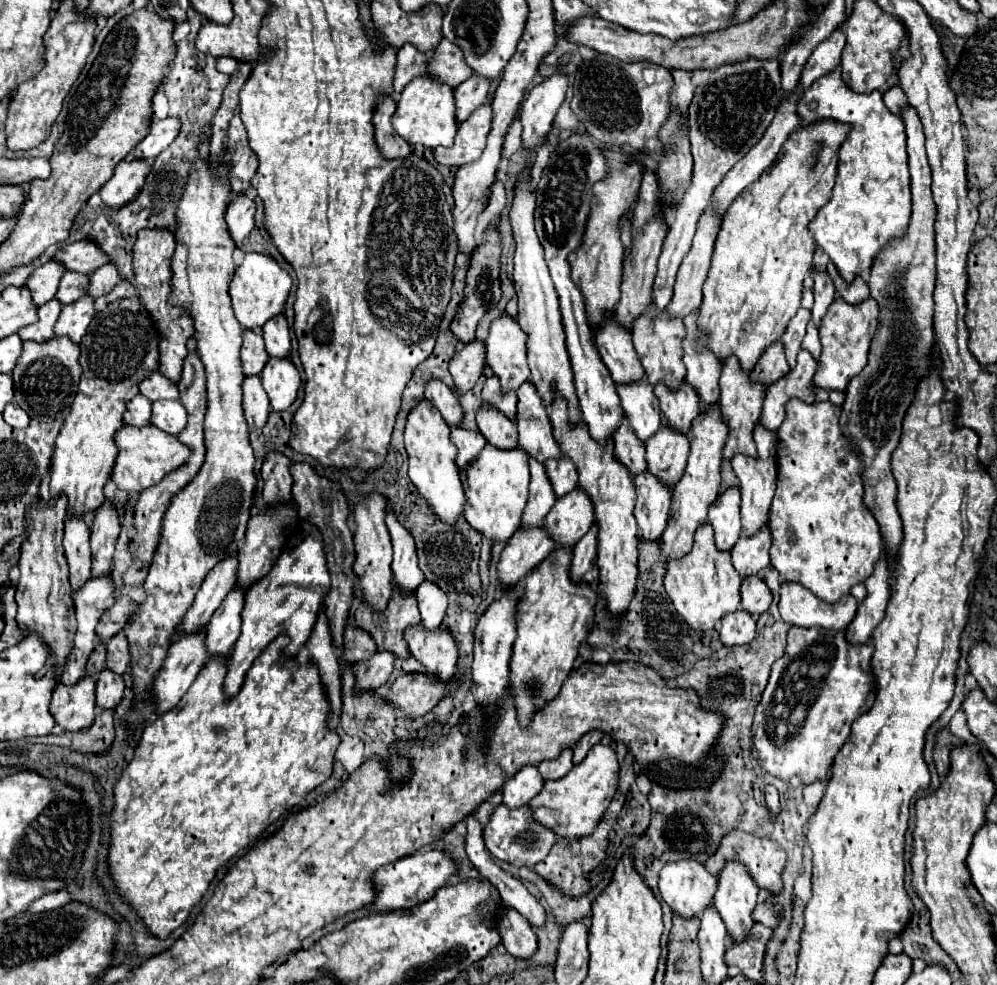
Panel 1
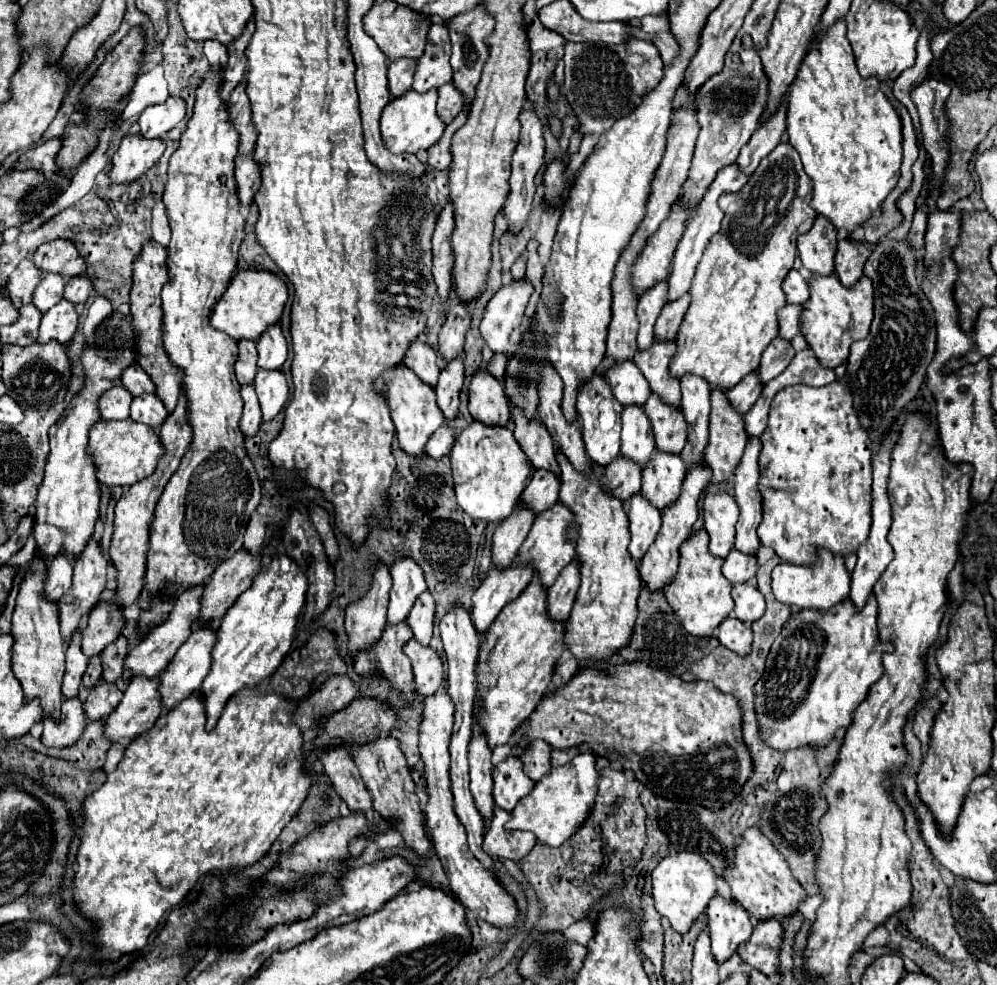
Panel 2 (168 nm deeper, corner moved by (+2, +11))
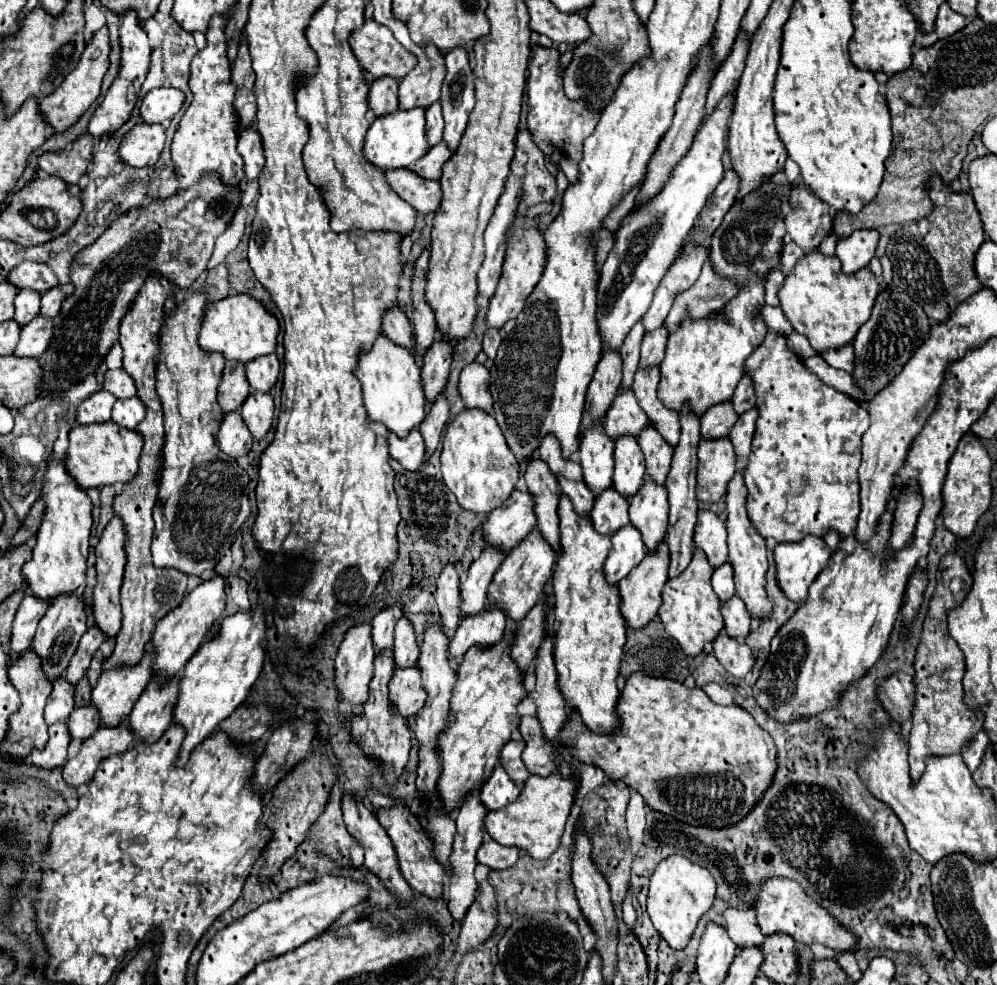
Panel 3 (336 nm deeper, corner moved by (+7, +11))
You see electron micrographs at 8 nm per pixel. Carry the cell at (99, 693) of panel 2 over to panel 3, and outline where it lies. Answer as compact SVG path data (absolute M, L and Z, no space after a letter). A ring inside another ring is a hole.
M93 705L75 709L75 711L69 715L67 725L69 725L69 735L71 735L71 739L81 739L81 741L85 741L87 737L91 737L91 735L99 729L99 713L97 713L97 709L95 709Z

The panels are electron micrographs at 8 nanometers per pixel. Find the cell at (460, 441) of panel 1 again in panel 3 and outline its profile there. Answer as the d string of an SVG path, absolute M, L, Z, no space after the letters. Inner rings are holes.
M413 429L413 433L409 433L409 437L397 437L395 433L389 433L387 449L389 449L389 457L395 459L407 471L417 471L423 463L425 443L417 429Z

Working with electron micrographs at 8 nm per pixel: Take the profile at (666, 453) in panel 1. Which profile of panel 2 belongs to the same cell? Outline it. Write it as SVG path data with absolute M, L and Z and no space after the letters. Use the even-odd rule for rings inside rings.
M654 451L642 473L642 493L662 511L678 499L684 477L686 463L680 459L680 453Z

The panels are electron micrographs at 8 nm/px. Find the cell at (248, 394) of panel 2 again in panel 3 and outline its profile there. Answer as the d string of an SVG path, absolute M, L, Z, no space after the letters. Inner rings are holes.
M233 411L229 415L225 415L221 429L217 433L217 445L223 453L227 453L231 459L239 459L243 455L249 453L251 449L251 433L245 427L239 411Z

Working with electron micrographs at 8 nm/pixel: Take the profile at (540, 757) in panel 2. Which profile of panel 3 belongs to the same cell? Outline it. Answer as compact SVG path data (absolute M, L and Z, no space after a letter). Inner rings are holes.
M509 741L505 743L503 751L501 751L501 757L499 757L499 763L503 765L503 769L509 773L509 777L517 783L517 781L525 781L529 777L529 771L525 769L523 761L521 761L521 753L525 749L525 743L523 741Z

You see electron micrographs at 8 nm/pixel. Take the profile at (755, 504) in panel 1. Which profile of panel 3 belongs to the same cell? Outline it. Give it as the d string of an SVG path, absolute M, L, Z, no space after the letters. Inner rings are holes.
M737 471L735 477L729 483L729 489L727 489L729 563L735 571L735 591L745 601L749 615L753 619L765 621L765 619L771 617L771 607L773 607L769 597L767 597L767 591L765 591L765 575L767 575L767 567L769 567L767 547L765 547L765 539L753 529L749 515L747 515L747 509L745 509L745 503L747 503L747 493L745 493L745 485L743 485L743 471Z

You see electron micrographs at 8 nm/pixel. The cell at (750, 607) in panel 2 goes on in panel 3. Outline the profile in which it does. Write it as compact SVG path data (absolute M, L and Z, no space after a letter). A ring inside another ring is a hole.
M735 595L721 605L721 613L725 619L725 633L733 639L743 641L749 635L749 625L751 625L751 617L745 609L745 603Z

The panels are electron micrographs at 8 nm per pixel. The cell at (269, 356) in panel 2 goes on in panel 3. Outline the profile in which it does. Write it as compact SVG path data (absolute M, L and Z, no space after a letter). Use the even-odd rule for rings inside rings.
M267 355L267 357L259 357L255 361L251 361L245 367L245 375L251 387L251 393L265 393L269 391L279 375L279 361L275 355Z

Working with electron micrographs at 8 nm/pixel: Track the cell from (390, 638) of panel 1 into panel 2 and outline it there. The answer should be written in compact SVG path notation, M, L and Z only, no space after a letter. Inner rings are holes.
M406 621L398 625L388 625L386 631L382 631L382 637L370 649L362 649L362 653L356 653L354 665L358 675L380 673L388 677L394 683L394 687L400 689L408 701L412 701L412 665L402 651L402 645L408 639L412 639L412 633Z

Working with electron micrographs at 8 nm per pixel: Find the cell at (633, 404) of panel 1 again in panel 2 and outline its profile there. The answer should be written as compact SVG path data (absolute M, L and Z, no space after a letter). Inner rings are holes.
M626 405L622 409L622 447L620 453L640 467L646 465L654 451L654 433L650 433L650 421L646 421L646 411L636 405Z

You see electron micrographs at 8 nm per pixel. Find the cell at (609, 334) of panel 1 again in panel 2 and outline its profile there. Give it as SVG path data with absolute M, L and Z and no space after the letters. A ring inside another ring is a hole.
M622 361L614 369L606 371L606 379L612 387L612 395L622 405L644 405L650 395L650 385L634 361Z

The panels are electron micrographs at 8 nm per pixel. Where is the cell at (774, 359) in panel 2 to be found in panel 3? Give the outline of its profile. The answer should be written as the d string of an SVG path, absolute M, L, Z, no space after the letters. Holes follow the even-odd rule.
M745 375L739 381L739 385L737 385L735 393L733 393L731 403L733 403L733 409L735 409L737 415L743 415L745 411L755 407L755 389L753 389L753 383L751 383L749 375Z

